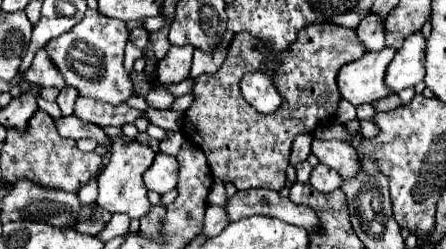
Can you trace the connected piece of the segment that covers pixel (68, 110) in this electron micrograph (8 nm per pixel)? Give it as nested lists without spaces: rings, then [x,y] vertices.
[[[64,87],[56,99],[56,103],[60,105],[64,115],[72,115],[74,113],[74,103],[78,99],[78,91],[74,87]]]

